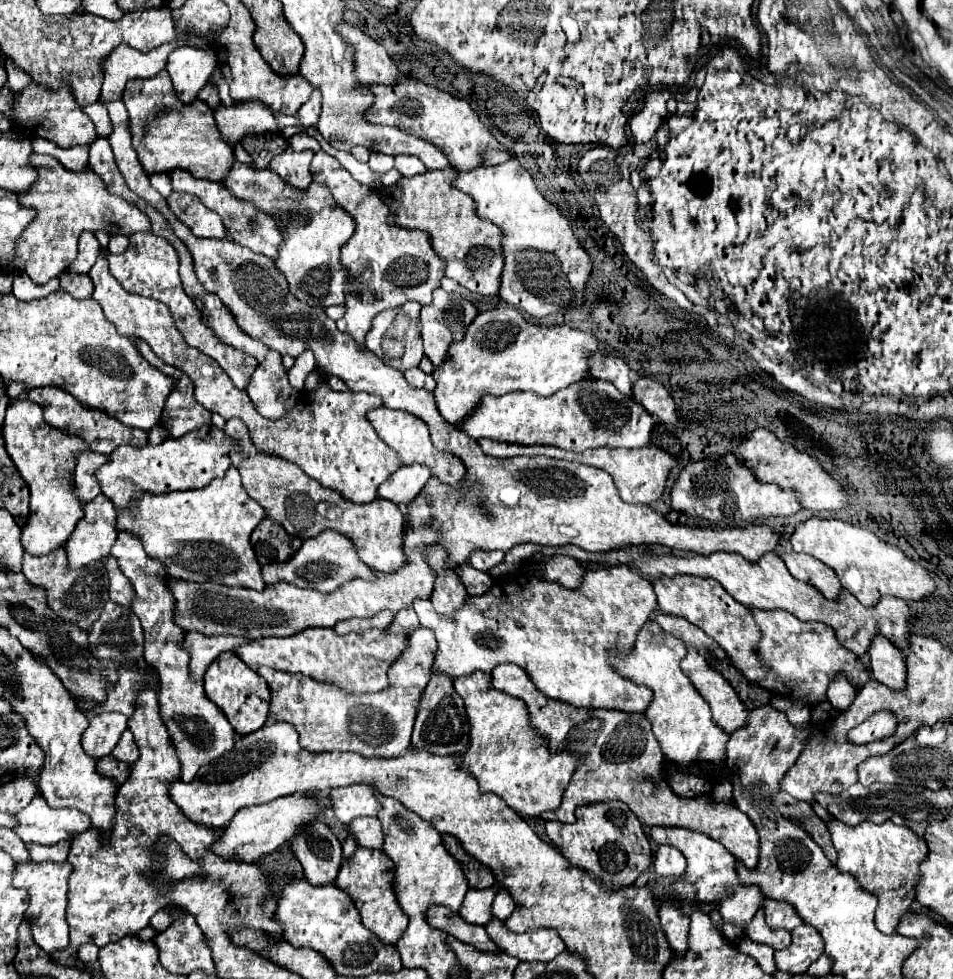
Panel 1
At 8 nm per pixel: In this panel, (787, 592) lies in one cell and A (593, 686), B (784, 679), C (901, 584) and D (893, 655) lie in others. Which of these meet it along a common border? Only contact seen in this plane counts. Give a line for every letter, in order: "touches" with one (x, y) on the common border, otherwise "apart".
A: touches (640, 573)
B: touches (815, 621)
C: touches (878, 602)
D: touches (888, 639)

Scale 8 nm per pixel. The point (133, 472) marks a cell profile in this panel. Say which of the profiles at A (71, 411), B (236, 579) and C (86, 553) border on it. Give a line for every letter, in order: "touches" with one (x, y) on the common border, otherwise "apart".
A: touches (128, 445)
B: touches (175, 491)
C: touches (111, 500)

